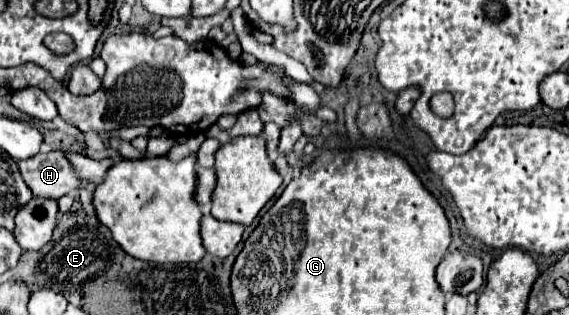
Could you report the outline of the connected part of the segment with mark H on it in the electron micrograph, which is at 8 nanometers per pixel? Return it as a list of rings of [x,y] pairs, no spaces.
[[[63,151],[39,153],[31,159],[21,159],[17,163],[33,195],[59,199],[79,187],[79,179],[71,171],[71,165],[67,163]]]

